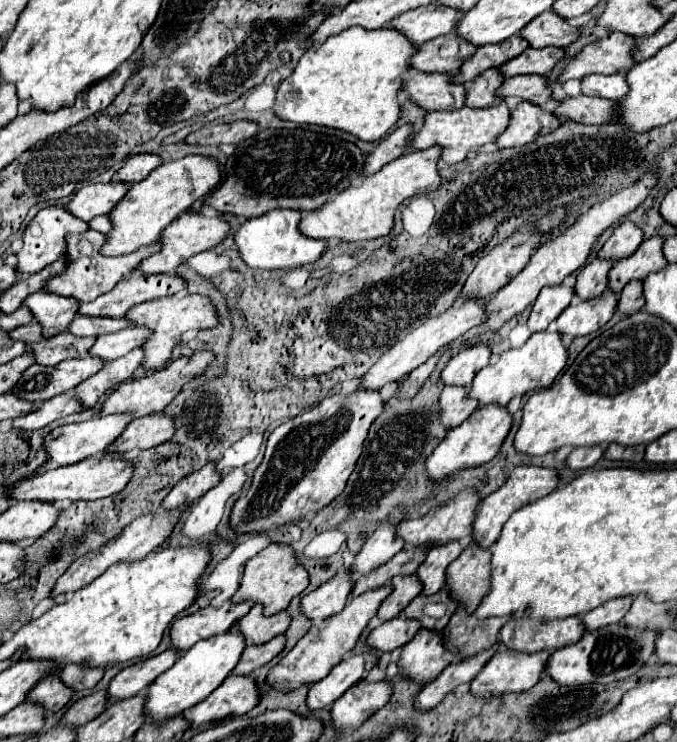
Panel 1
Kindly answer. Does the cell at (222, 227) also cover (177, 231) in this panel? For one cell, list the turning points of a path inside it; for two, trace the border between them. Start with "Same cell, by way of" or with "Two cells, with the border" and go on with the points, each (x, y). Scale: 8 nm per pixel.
Same cell, by way of (194, 233)

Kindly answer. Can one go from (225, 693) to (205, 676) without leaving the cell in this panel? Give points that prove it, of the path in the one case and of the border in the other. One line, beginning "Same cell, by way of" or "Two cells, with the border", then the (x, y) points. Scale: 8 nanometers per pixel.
Two cells, with the border (183, 714), (187, 709), (194, 707), (203, 699), (209, 697), (233, 673)

